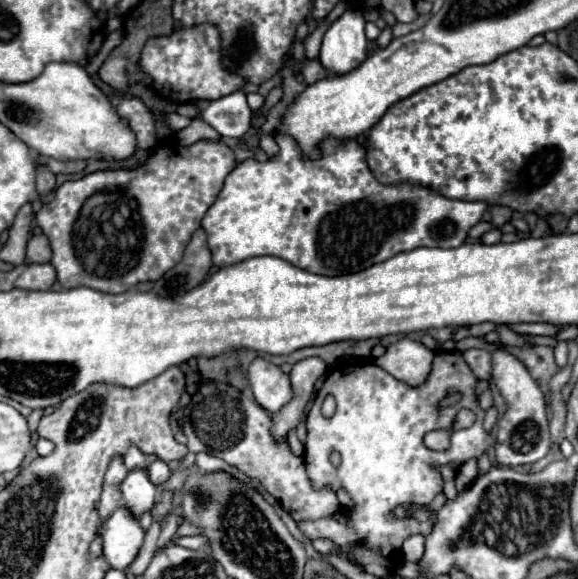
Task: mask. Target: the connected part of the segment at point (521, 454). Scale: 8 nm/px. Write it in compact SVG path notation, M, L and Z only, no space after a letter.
M507 350L491 352L493 356L493 376L491 380L499 388L501 396L507 402L509 418L501 418L497 422L499 428L499 444L497 444L497 462L505 466L523 466L541 460L551 446L549 440L549 420L547 420L547 404L541 388L531 378L529 370L521 360L517 360Z

